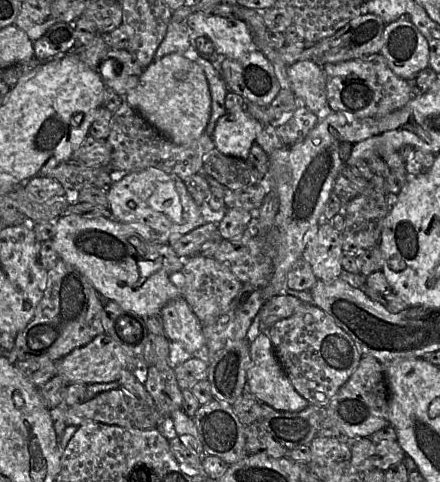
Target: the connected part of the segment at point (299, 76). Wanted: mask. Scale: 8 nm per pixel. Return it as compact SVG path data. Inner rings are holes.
M297 61L288 66L287 74L291 90L300 104L315 114L328 104L325 74L317 61Z

